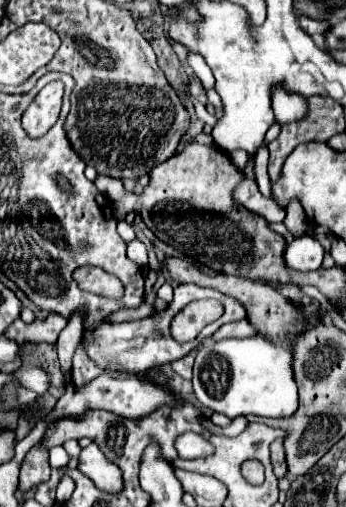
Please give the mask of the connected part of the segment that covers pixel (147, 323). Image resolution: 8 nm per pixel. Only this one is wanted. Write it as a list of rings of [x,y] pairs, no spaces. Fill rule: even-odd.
[[[177,285],[175,293],[173,293],[173,301],[163,309],[163,311],[155,311],[153,315],[145,317],[145,319],[137,319],[137,321],[129,321],[129,323],[105,323],[99,329],[95,329],[91,335],[87,335],[87,353],[89,357],[99,365],[99,367],[107,367],[113,371],[123,371],[123,373],[145,373],[151,367],[161,367],[165,363],[173,363],[181,357],[185,357],[191,349],[195,349],[205,337],[213,335],[221,325],[231,323],[231,321],[239,321],[245,319],[247,311],[243,309],[243,305],[239,301],[235,301],[233,297],[227,297],[215,289],[207,289],[207,287],[199,287],[199,285]],[[197,299],[219,299],[225,305],[225,315],[219,317],[217,321],[213,321],[211,325],[207,325],[199,337],[195,337],[191,343],[177,343],[175,339],[171,339],[169,333],[169,323],[175,317],[175,313],[179,313],[185,305],[189,305],[191,301]]]

